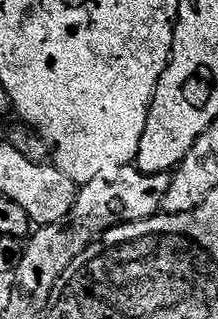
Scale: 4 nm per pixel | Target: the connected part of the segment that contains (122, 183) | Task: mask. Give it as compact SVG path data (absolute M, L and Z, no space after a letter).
M132 164L84 184L72 213L63 222L38 228L30 236L17 271L22 291L29 295L41 295L53 288L55 283L60 284L102 234L122 223L149 219L158 214L170 195L172 184L172 178L166 172L153 174Z

